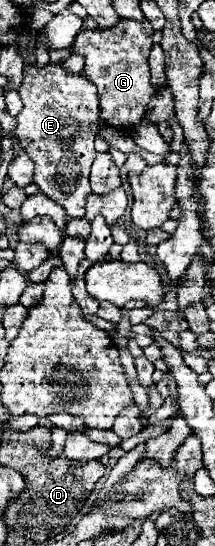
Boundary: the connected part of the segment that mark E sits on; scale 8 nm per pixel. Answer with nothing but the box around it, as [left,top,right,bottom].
[16,51,100,219]

